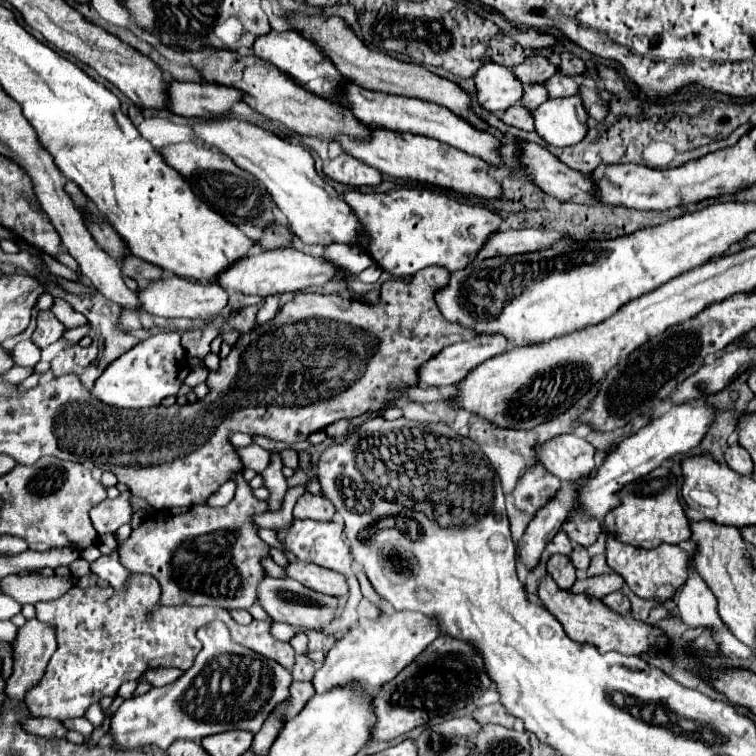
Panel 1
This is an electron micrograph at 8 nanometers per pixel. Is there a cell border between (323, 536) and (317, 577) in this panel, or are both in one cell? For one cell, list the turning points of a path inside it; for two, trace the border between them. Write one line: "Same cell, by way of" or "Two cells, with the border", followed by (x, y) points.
Two cells, with the border (297, 559), (317, 564), (322, 568), (341, 572), (344, 576), (347, 576), (349, 593), (345, 599)

